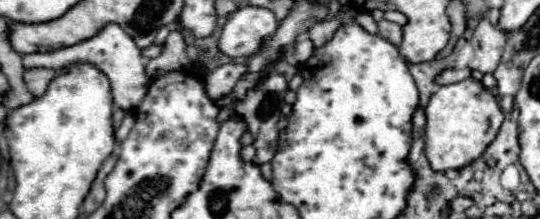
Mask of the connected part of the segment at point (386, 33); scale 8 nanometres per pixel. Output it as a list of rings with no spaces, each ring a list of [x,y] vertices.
[[[382,19],[382,21],[378,21],[378,33],[384,39],[388,39],[392,45],[400,45],[400,41],[402,41],[402,27],[398,23],[390,23],[390,21]]]

